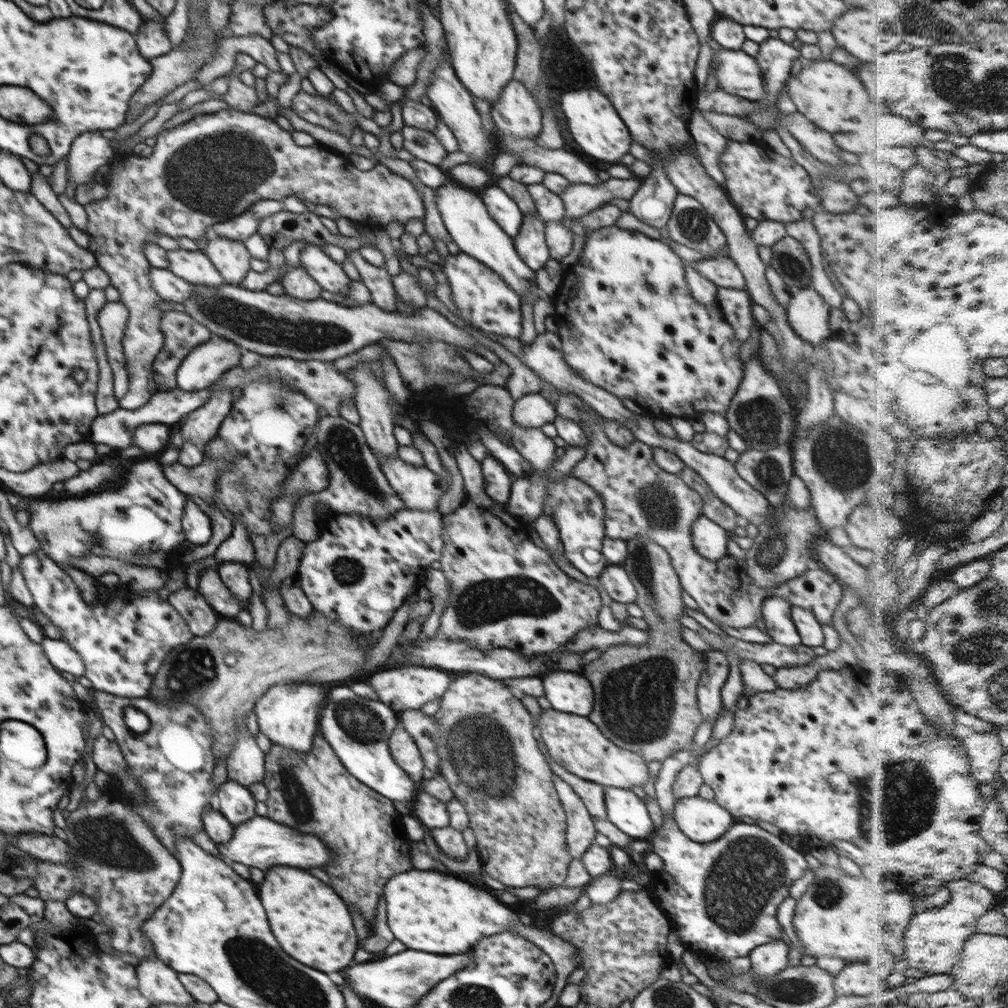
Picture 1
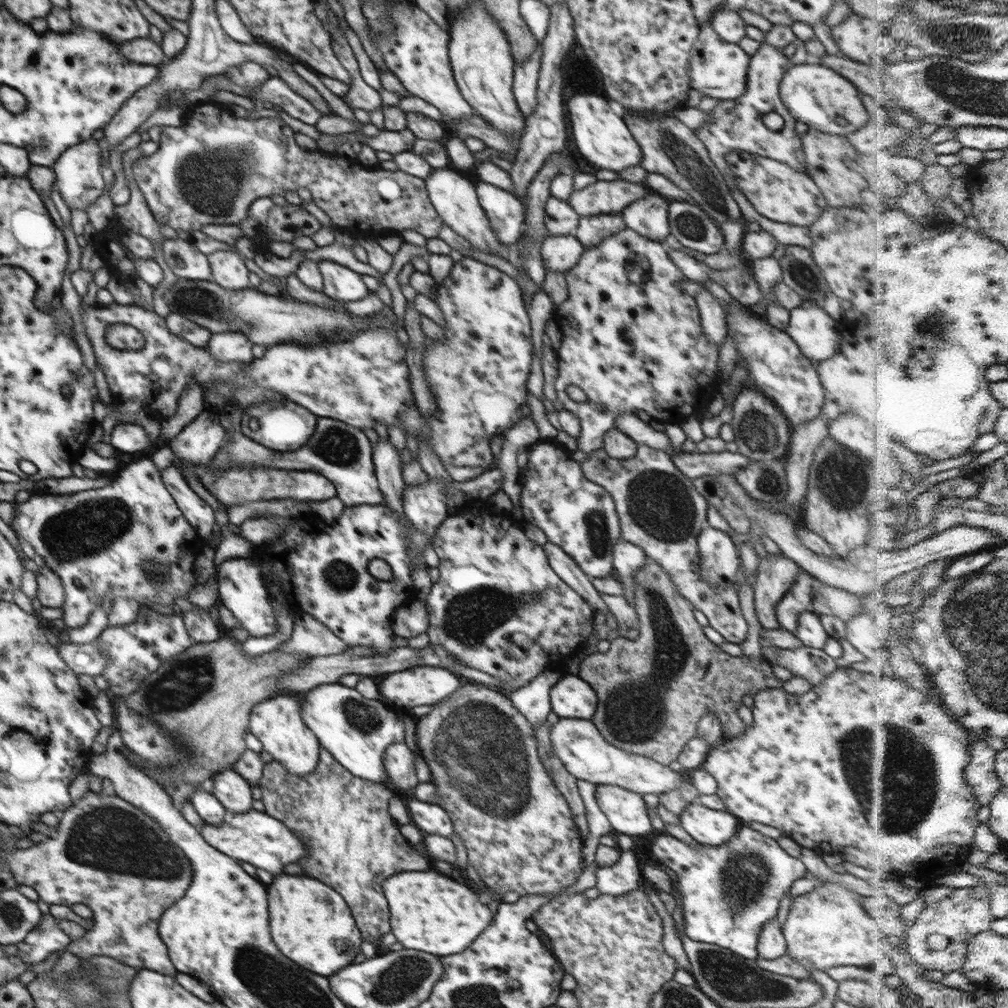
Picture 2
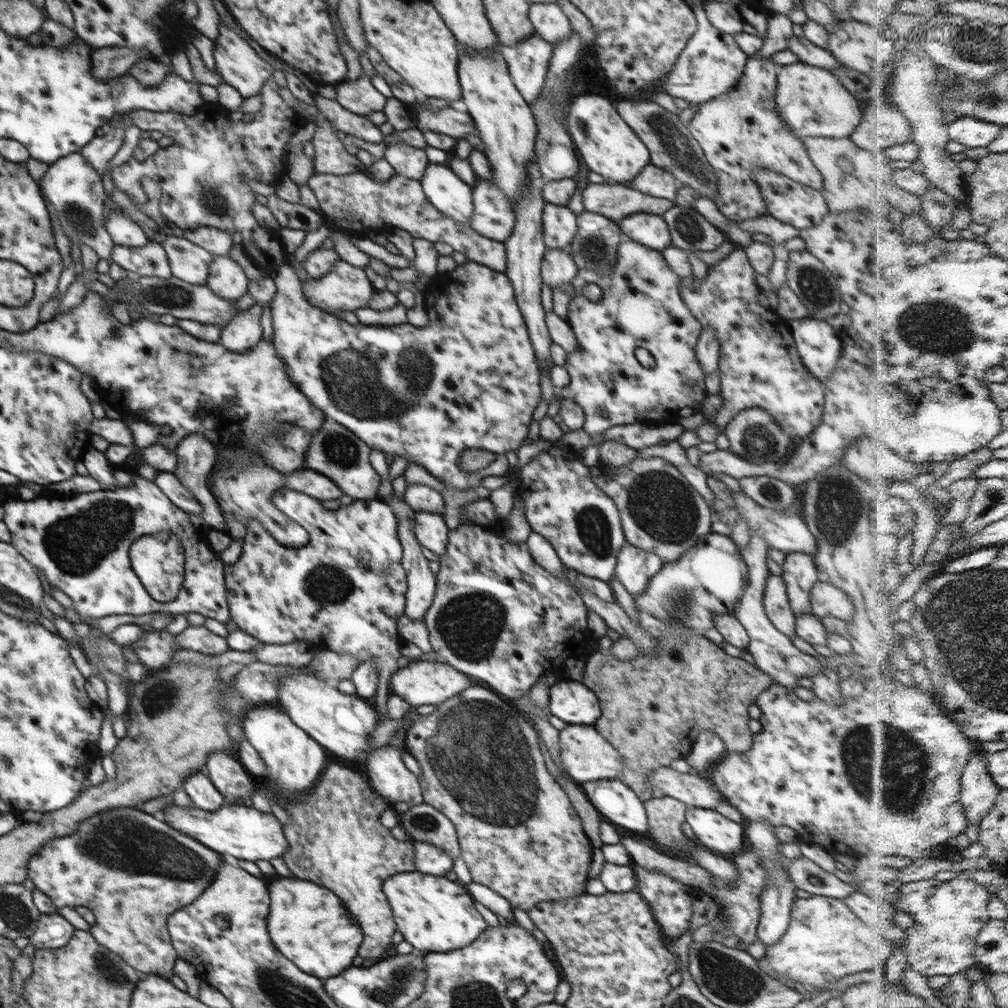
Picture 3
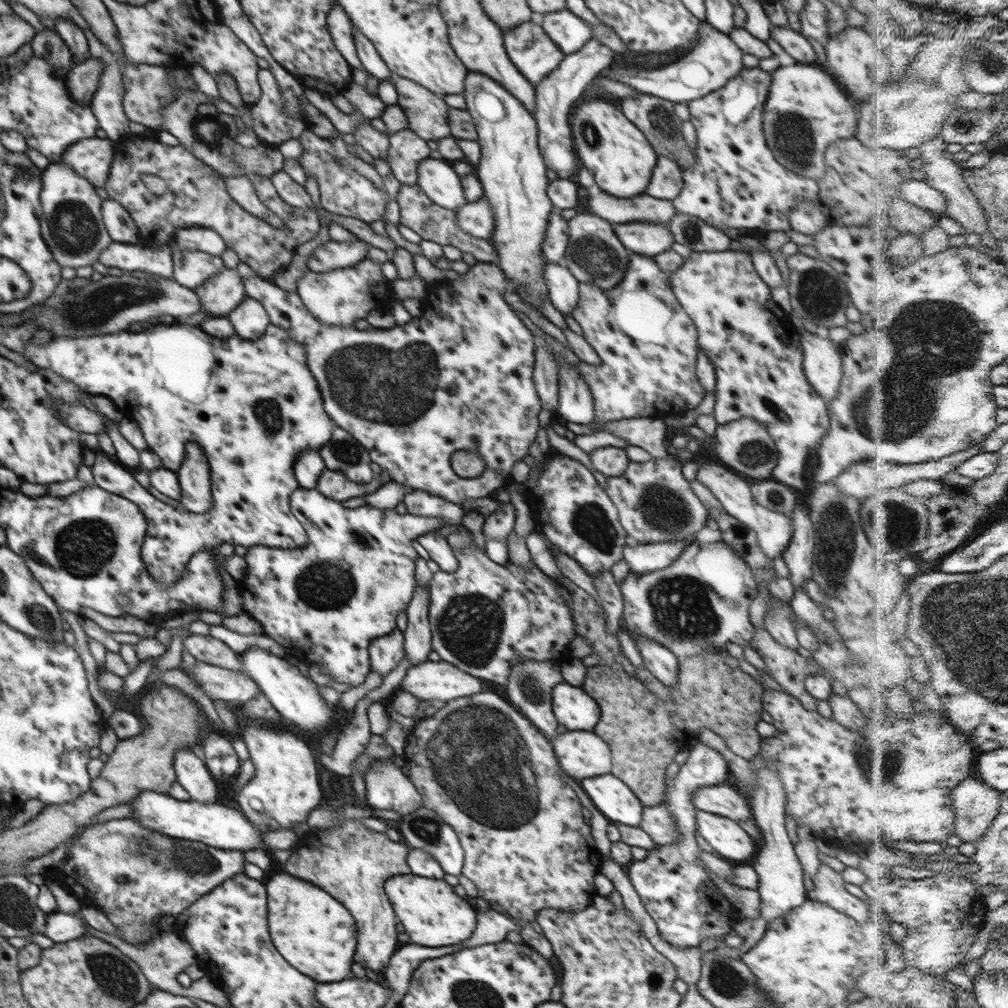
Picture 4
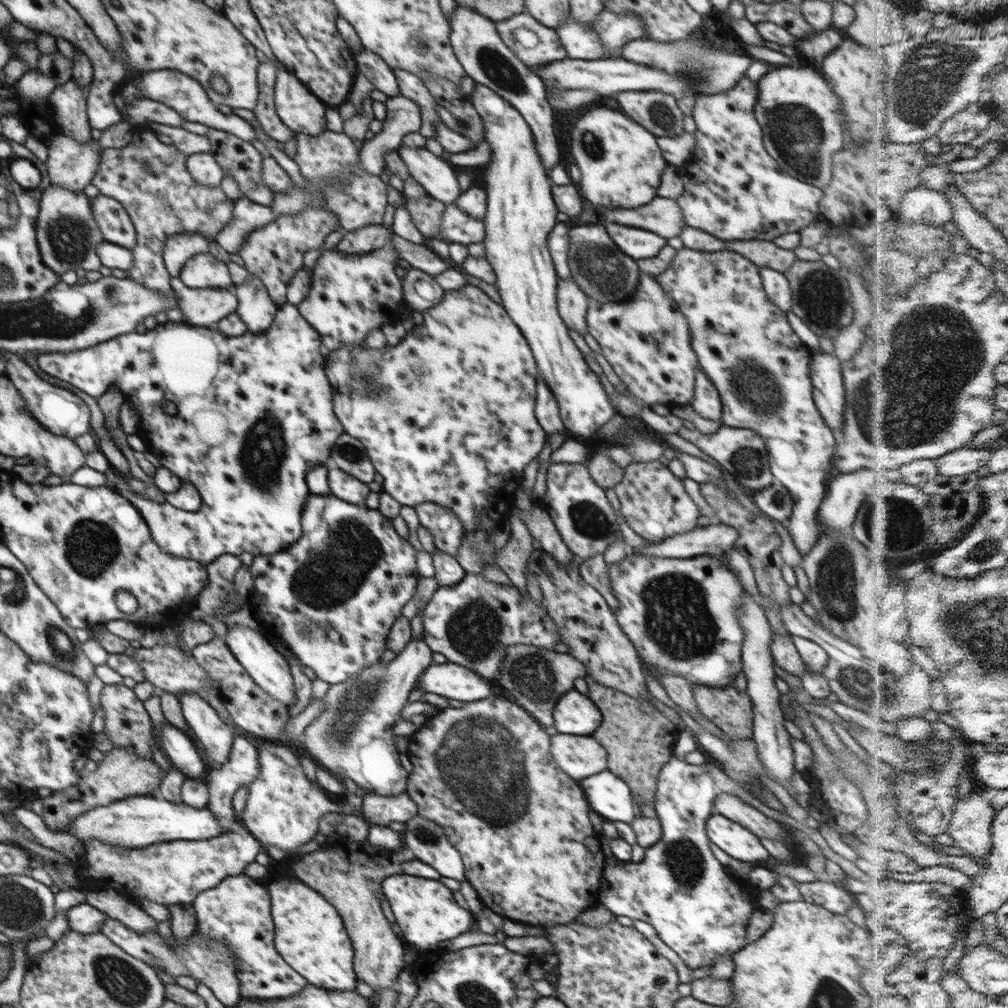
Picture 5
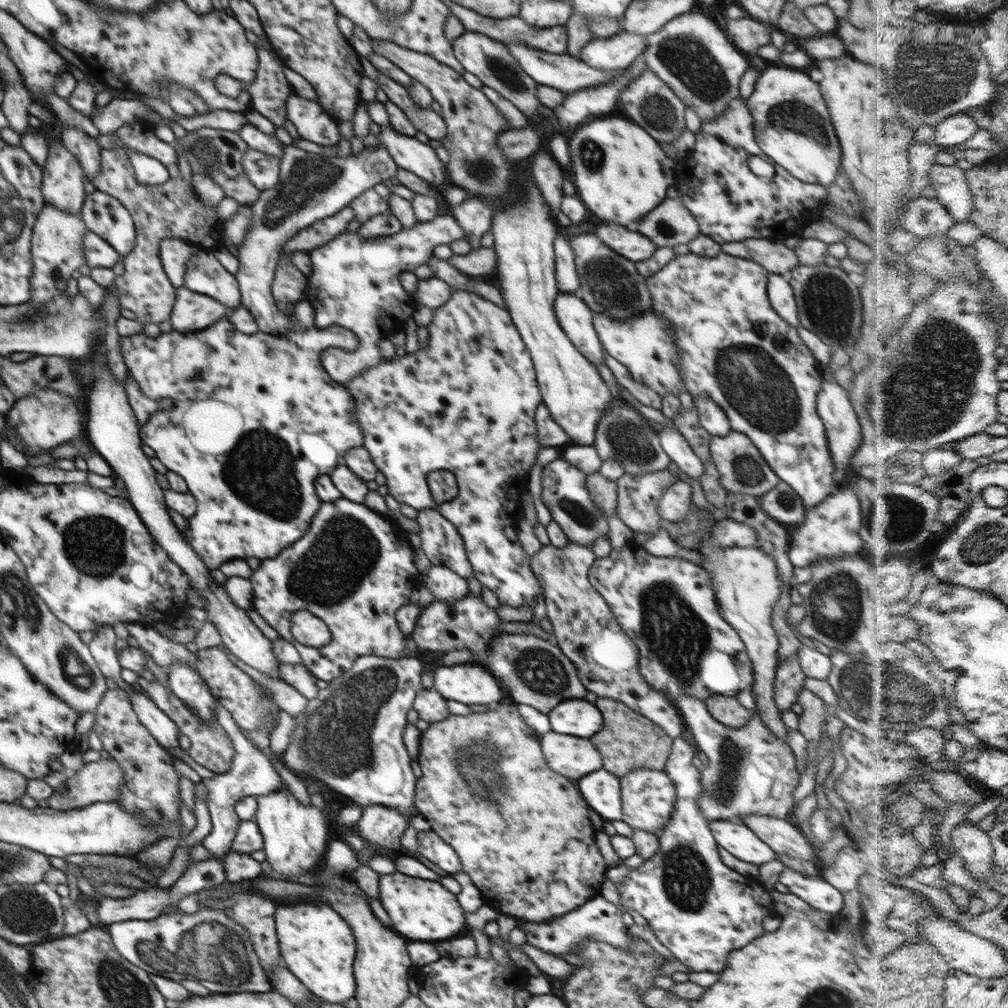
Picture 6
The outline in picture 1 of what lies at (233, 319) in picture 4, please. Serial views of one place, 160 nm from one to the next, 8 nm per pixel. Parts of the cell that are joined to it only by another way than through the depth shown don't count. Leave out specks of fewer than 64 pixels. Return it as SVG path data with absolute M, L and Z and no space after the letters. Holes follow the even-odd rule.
M228 339L210 340L193 348L177 370L177 388L184 392L201 391L221 378L224 372L238 367L240 347Z

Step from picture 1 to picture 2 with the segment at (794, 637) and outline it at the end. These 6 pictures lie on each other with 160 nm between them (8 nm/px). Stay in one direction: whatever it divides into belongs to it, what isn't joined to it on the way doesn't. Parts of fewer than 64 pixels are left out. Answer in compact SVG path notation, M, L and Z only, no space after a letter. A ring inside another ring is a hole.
M800 569L796 582L792 584L788 593L778 603L777 619L779 628L793 632L797 629L797 620L804 611L813 610L812 584L816 583L810 573Z

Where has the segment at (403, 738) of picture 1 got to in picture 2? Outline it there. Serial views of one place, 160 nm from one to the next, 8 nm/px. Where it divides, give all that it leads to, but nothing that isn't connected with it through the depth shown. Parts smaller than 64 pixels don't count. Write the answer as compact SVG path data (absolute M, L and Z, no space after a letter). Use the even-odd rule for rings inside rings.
M396 742L388 746L383 763L391 789L408 790L419 784L414 768L414 752L405 742Z

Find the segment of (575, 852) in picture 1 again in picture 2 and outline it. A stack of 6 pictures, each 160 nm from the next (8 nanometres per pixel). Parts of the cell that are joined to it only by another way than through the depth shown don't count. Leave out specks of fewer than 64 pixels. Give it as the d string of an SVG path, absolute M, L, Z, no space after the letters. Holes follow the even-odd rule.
M552 754L549 757L549 763L552 764L552 772L554 774L554 782L558 790L564 795L566 804L570 806L574 822L576 823L579 835L583 840L586 840L589 835L589 826L585 815L585 806L581 800L581 794L577 787L577 778L573 777L563 765L563 762L558 758L557 754Z

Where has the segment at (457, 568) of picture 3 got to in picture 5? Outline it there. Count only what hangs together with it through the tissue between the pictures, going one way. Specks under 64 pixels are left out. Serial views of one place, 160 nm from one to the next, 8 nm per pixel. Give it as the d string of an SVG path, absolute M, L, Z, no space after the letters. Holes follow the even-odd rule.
M466 574L460 583L450 587L440 587L428 597L422 614L424 628L423 640L431 651L440 652L449 663L455 663L472 670L474 674L489 680L500 675L500 664L506 658L508 647L514 645L534 645L541 649L554 650L554 646L561 642L560 631L556 623L549 617L544 606L538 607L532 597L526 599L514 584L502 585L488 582L485 577L478 574Z

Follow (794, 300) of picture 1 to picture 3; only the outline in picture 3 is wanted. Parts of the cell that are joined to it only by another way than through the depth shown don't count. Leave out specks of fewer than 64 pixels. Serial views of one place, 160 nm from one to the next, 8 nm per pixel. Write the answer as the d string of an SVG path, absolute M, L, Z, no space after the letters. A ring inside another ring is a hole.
M808 316L792 320L788 322L788 326L804 366L814 378L824 382L825 378L828 378L835 371L835 366L843 350L842 341L838 334L839 323Z

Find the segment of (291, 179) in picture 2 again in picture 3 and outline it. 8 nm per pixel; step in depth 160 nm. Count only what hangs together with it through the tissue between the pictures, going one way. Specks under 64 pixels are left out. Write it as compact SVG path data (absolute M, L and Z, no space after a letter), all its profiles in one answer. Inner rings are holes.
M273 78L264 84L260 93L262 109L254 114L252 122L233 122L230 119L231 112L218 103L205 104L193 116L184 116L176 114L176 112L152 112L152 110L144 109L130 111L132 123L140 130L159 130L164 136L176 140L176 143L165 148L160 147L143 161L132 156L125 163L112 167L114 187L128 195L134 202L146 204L150 193L147 190L147 182L144 181L144 177L149 176L162 188L163 195L159 202L159 209L160 214L166 220L184 230L188 228L192 230L199 226L211 226L230 234L238 232L242 236L241 246L253 264L256 264L263 272L273 274L286 263L286 251L280 242L270 237L265 227L257 224L251 207L256 200L256 194L244 182L243 177L274 186L287 172L283 161L286 145L290 137L304 126L304 121L286 102L282 102L282 95L279 95L278 88L279 86ZM369 173L314 174L308 186L316 195L319 212L328 219L346 220L338 222L338 228L358 230L358 224L372 226L374 222L390 224L409 232L415 239L430 242L445 242L456 252L465 254L468 261L474 261L495 271L504 273L507 269L505 244L478 234L468 223L459 223L442 214L424 195L420 181L395 175L388 182L380 182Z

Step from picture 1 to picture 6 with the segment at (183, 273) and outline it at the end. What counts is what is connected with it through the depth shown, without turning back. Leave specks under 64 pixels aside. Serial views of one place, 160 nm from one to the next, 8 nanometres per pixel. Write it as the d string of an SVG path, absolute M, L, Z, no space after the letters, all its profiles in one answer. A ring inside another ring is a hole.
M200 249L188 259L184 280L183 286L188 290L206 294L226 305L230 311L242 306L235 275L220 264L213 250Z

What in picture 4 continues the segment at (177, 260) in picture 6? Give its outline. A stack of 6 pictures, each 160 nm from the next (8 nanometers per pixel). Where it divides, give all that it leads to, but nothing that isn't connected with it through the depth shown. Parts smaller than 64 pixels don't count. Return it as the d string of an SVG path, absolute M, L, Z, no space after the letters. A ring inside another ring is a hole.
M211 228L178 229L173 234L171 242L180 250L199 250L219 257L227 248L224 239Z

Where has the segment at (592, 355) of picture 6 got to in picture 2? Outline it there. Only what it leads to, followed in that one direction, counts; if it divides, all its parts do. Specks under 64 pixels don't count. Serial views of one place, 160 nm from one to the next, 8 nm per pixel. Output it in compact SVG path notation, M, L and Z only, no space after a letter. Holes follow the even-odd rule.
M572 235L547 236L541 244L541 261L544 269L566 273L585 251L585 246Z

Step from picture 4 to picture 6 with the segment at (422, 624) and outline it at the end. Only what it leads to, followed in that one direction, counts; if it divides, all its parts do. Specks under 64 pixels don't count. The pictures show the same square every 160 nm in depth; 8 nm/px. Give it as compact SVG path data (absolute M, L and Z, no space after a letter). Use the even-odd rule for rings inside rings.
M366 655L359 657L352 666L351 670L343 672L338 678L332 679L328 682L328 687L319 689L318 696L308 701L308 706L295 717L295 727L292 733L292 738L288 748L280 756L282 763L299 775L301 778L310 778L312 781L323 782L327 784L330 790L338 792L338 794L344 794L346 798L350 798L352 802L364 807L369 805L379 805L388 807L390 809L396 809L396 811L402 814L409 814L414 807L414 797L416 790L416 775L413 773L412 766L410 765L411 758L408 754L407 748L403 743L403 731L406 728L408 720L406 714L410 708L413 708L413 702L418 691L422 689L421 676L424 673L424 664L418 658L412 658L410 656L400 659L390 659L378 657L375 655Z

